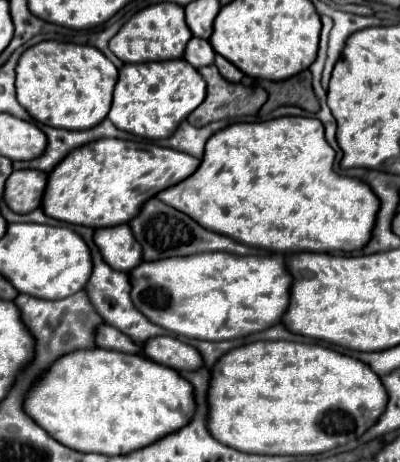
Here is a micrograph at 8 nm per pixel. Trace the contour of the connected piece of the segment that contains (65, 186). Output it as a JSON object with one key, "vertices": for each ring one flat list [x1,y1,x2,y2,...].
{"vertices":[[97,141,93,145,79,147,77,153,69,153,69,157,53,169,41,207,49,217,71,225,85,225,93,229,123,225,139,213,145,199,181,183,195,173,199,165,201,161,187,153,145,141]]}

